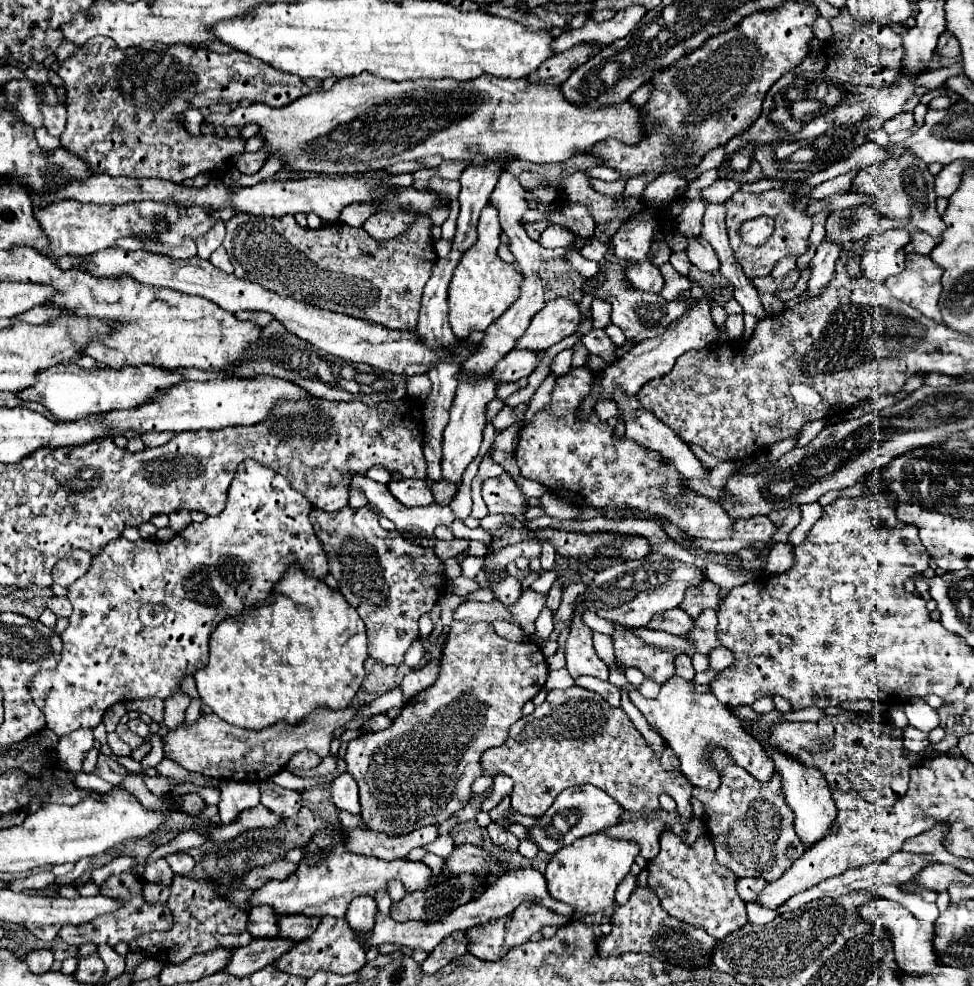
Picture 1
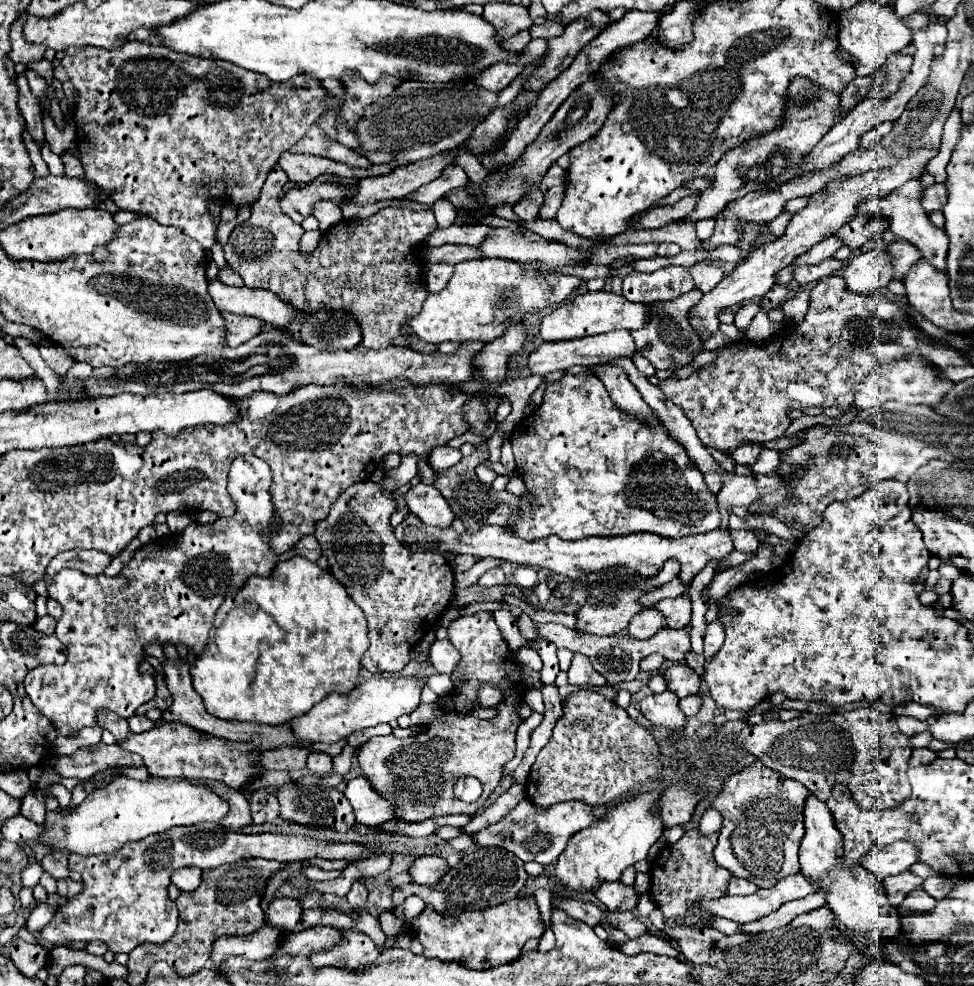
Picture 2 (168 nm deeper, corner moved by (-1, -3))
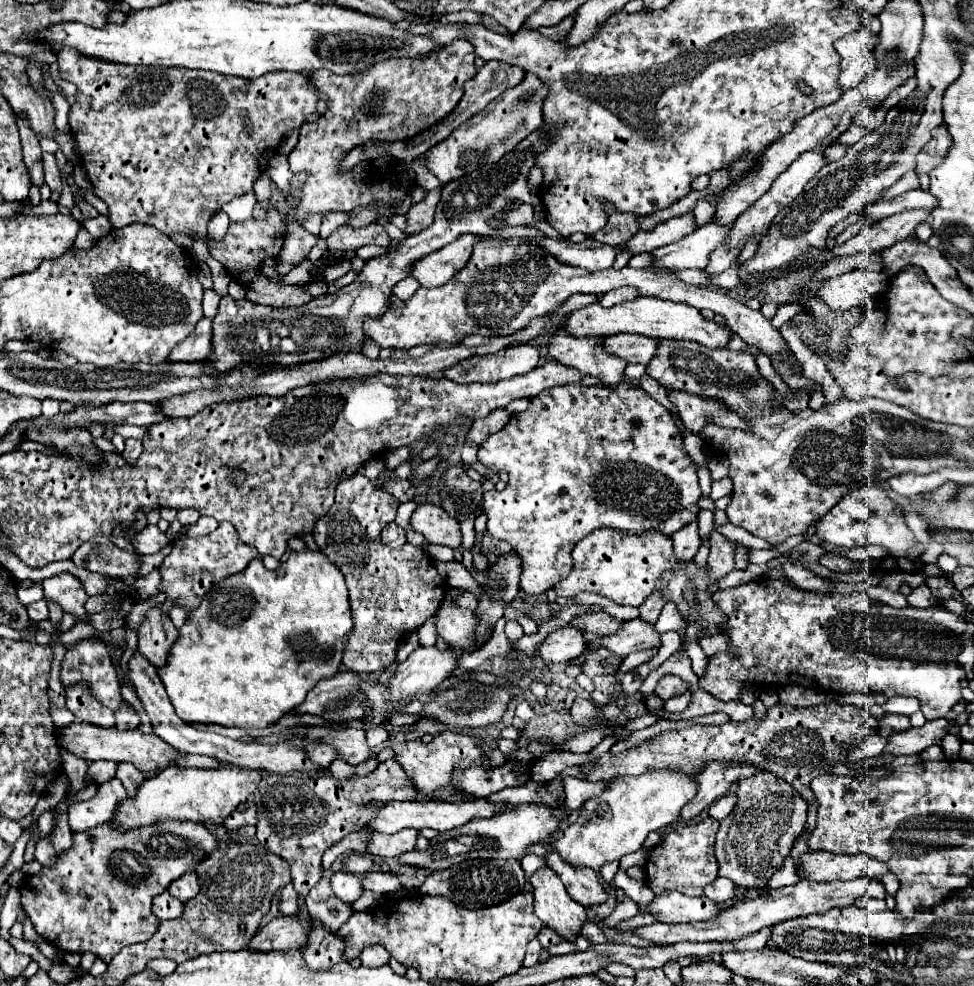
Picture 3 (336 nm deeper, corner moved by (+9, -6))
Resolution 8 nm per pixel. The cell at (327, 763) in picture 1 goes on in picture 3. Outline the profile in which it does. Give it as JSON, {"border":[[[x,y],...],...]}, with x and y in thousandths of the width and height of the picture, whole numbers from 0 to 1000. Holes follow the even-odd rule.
{"border":[[[230,774],[226,780],[172,778],[160,788],[150,790],[140,800],[138,808],[125,810],[111,835],[123,845],[152,839],[166,831],[228,837],[230,831],[265,800],[265,794],[267,786],[261,780],[251,780],[236,774]]]}

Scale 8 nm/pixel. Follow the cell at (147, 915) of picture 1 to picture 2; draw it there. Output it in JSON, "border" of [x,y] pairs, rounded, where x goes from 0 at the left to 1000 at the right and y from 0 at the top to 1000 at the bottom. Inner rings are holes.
{"border":[[[226,836],[175,840],[175,844],[166,844],[166,848],[150,848],[150,852],[142,852],[142,856],[127,856],[113,868],[72,868],[72,882],[82,884],[86,901],[55,925],[53,933],[43,943],[43,951],[53,957],[64,957],[66,953],[103,953],[117,968],[131,968],[146,955],[166,957],[181,945],[183,921],[172,913],[172,897],[177,882],[181,880],[201,878],[205,882],[216,882],[251,870],[304,874],[326,868],[339,872],[361,872],[378,868],[384,862],[386,860],[370,856],[333,856],[314,848],[248,846],[232,842]]]}

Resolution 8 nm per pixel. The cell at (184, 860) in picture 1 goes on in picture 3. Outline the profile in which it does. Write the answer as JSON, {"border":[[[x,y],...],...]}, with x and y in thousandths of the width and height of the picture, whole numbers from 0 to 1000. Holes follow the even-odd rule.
{"border":[[[191,885],[172,898],[172,906],[185,914],[193,914],[193,912],[201,910],[203,904],[205,904],[205,898],[203,898],[201,885]]]}

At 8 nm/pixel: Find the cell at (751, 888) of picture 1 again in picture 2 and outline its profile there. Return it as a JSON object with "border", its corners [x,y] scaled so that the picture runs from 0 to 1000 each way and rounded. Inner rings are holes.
{"border":[[[749,890],[749,897],[747,897],[747,907],[749,909],[766,909],[766,907],[774,907],[776,903],[778,903],[778,899],[770,892]]]}

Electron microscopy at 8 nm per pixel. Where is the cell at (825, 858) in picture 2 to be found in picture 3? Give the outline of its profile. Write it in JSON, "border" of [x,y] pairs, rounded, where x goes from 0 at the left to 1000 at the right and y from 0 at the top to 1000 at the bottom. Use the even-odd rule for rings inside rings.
{"border":[[[823,845],[817,853],[815,853],[815,859],[813,859],[813,873],[815,873],[815,879],[817,879],[817,885],[821,891],[828,891],[828,883],[823,881],[823,869],[828,865],[834,865],[834,861],[830,859],[830,847],[832,845]]]}

